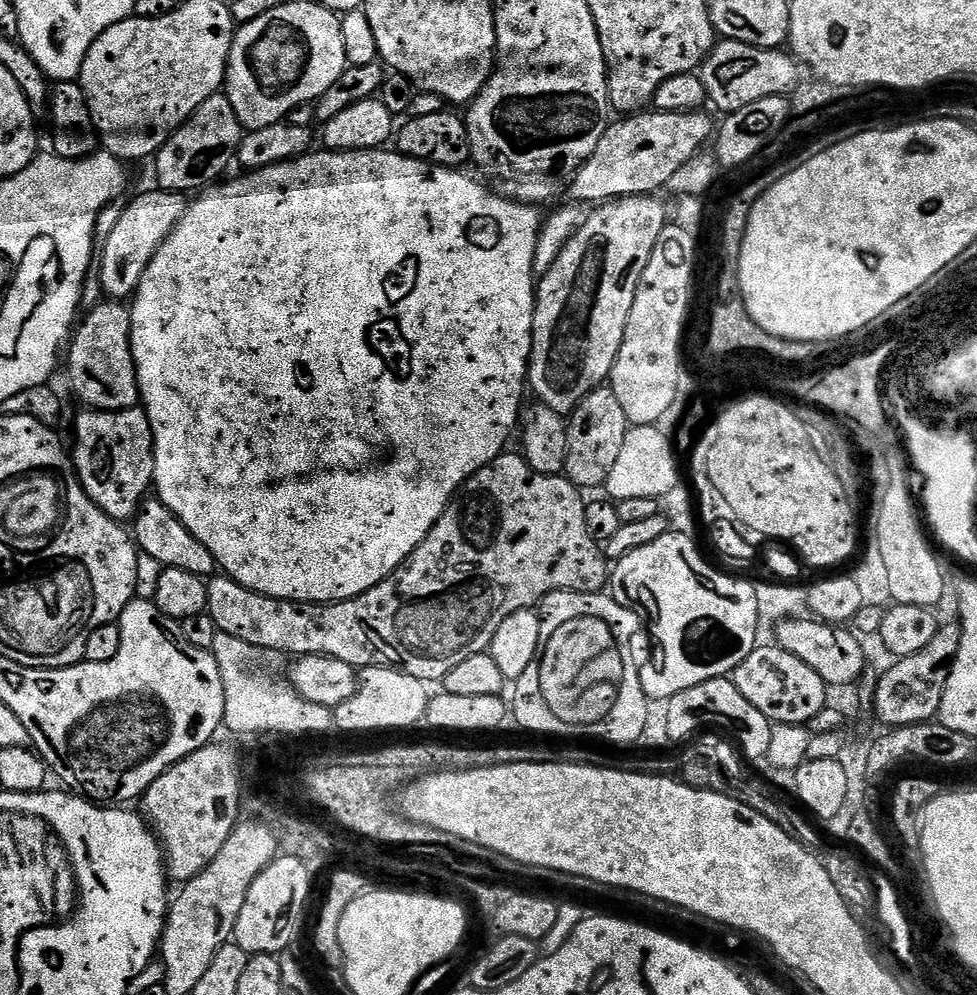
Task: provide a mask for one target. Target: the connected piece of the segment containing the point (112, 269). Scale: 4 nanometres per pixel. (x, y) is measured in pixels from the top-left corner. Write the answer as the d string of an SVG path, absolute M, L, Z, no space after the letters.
M144 192L122 207L122 218L118 218L114 230L102 242L98 252L100 291L105 297L124 302L136 295L136 288L142 282L142 274L150 266L154 254L166 242L166 238L178 226L186 214L190 200L183 192Z

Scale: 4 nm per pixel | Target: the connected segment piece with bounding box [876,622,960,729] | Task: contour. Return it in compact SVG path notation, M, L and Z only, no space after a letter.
M941 623L938 634L913 656L900 658L896 664L883 669L878 682L876 708L881 725L889 729L900 728L903 724L922 724L939 717L942 694L946 690L948 675L956 661L960 645L959 623Z

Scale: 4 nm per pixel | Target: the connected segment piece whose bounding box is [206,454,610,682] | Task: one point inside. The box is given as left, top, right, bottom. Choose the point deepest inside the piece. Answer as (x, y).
(511, 536)

